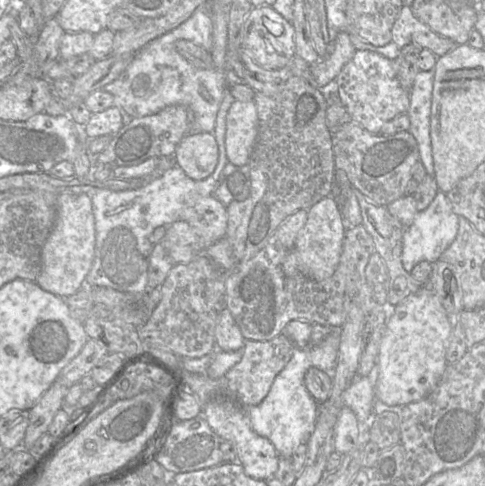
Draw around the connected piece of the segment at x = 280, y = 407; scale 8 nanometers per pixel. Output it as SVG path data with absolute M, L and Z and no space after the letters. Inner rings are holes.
M313 323L310 345L295 348L291 359L275 377L269 393L260 404L243 408L247 409L253 431L267 438L280 456L291 457L300 444L307 444L314 431L319 403L308 392L304 376L311 367L326 373L335 371L340 344L338 329Z

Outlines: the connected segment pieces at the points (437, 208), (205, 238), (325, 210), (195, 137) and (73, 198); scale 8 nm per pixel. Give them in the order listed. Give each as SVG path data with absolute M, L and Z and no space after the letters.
M438 191L430 205L423 211L417 211L413 223L405 229L401 255L403 268L407 272L411 272L413 267L421 261L428 261L432 264L438 261L457 235L458 217L459 215L453 211L446 193Z
M213 195L201 197L182 211L178 221L182 220L198 234L204 248L208 248L226 235L227 207Z
M334 196L324 197L310 207L307 213L305 225L298 232L293 249L284 259L282 270L288 277L303 275L322 281L331 277L338 266L346 222Z
M191 131L176 147L175 164L194 180L210 176L219 159L219 148L213 132Z
M63 193L57 198L53 228L41 252L41 268L36 283L45 291L63 299L75 294L85 284L94 260L96 243L92 198L89 194Z

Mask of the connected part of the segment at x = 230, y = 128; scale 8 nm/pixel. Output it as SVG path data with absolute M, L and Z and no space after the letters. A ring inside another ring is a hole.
M235 100L226 118L225 147L228 161L236 166L248 164L258 134L254 100Z

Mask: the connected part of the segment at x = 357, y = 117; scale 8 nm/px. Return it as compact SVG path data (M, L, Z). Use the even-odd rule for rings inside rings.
M357 50L337 75L332 87L336 100L347 111L347 118L371 133L380 133L386 122L405 114L410 105L410 93L401 87L393 60L373 51Z

